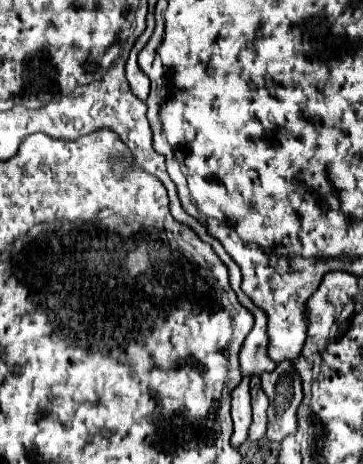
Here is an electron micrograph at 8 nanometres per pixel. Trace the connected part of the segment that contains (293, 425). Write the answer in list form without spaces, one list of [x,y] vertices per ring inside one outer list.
[[[276,368],[274,372],[260,374],[260,378],[262,378],[262,390],[270,398],[266,438],[280,442],[288,434],[294,434],[298,428],[296,408],[300,406],[300,402],[294,398],[292,370]]]

